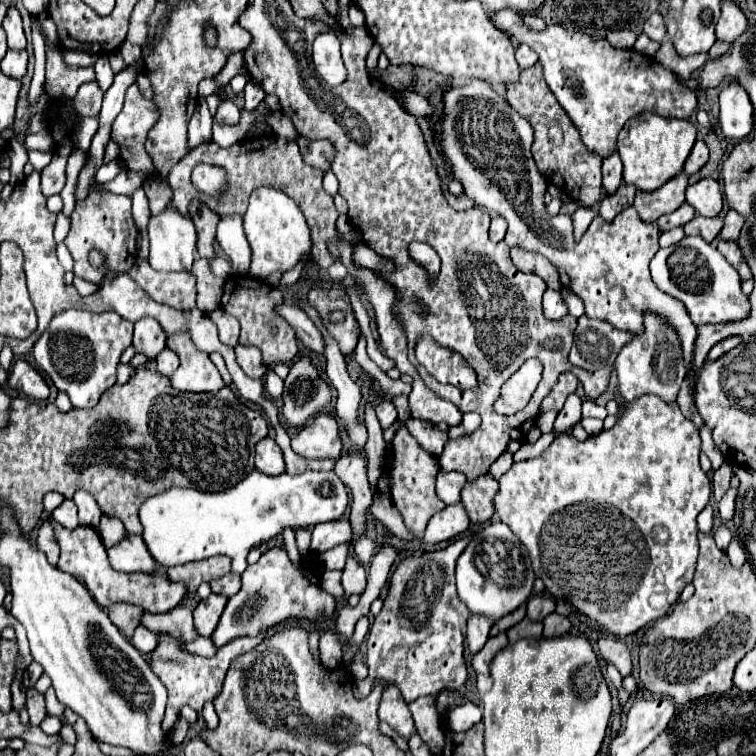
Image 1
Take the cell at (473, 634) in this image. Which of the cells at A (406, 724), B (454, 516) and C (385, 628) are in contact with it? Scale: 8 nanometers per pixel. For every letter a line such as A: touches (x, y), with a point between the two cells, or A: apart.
A: apart
B: apart
C: touches (465, 630)

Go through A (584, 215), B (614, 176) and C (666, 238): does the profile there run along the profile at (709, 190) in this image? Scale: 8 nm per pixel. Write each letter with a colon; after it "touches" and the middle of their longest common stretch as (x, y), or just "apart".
A: apart
B: apart
C: apart

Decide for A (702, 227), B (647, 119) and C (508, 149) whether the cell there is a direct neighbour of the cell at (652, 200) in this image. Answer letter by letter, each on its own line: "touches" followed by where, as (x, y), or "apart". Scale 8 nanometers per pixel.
A: apart
B: touches (661, 185)
C: touches (640, 218)

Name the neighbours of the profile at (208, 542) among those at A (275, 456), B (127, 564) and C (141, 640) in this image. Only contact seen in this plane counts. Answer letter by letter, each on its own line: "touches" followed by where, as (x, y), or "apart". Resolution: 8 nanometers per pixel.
A: touches (268, 475)
B: touches (149, 551)
C: apart

